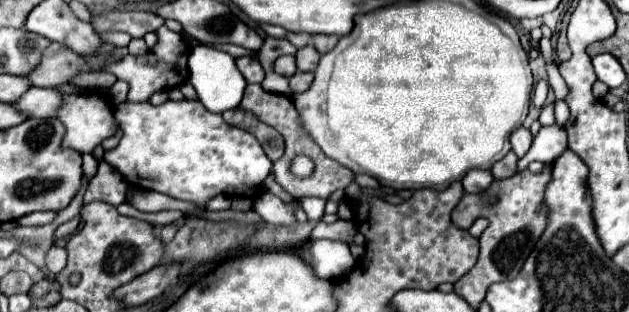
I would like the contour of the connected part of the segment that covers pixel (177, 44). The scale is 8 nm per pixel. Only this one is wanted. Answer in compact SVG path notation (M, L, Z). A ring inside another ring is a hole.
M162 25L156 33L158 33L158 45L152 47L146 55L140 55L140 57L128 55L120 63L114 63L112 67L106 67L106 71L114 73L118 79L128 81L130 91L128 91L126 101L130 101L130 103L148 101L154 91L160 91L160 89L168 91L176 85L182 85L188 79L188 65L186 65L188 43L184 41L184 37L180 33L170 31L166 25Z

